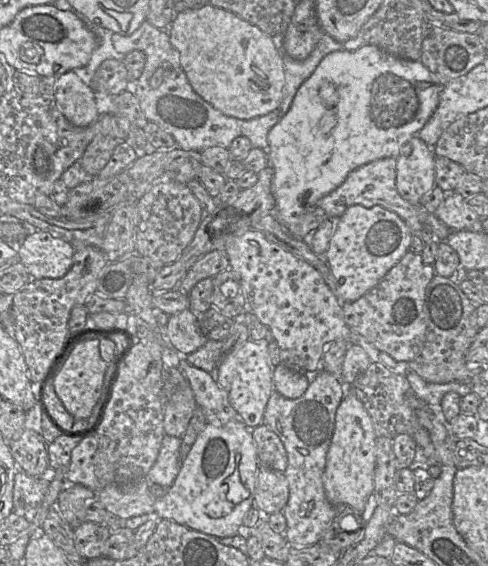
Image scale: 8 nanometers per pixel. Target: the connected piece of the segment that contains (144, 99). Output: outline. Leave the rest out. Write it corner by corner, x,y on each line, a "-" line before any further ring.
144,21
130,36
116,34
117,39
128,39
129,37
139,39
140,44
137,44
136,50
143,51
146,55
144,70
131,86
145,117
171,134
178,148
198,152
213,146
228,148
238,136
247,137
255,148
267,150
268,132
288,112
301,84
311,76
327,54
344,49
343,43
323,33
306,59
295,60
283,53
285,84
280,105
266,115
253,119
238,119
224,115
193,90
181,67
179,52
171,44
167,30
158,29
148,21

